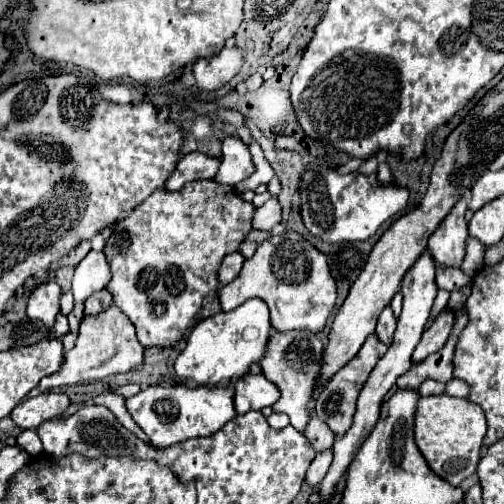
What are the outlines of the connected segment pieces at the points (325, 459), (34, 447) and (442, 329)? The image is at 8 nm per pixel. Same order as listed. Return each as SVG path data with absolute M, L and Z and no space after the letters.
M326 449L326 451L318 453L318 455L314 457L314 461L310 463L308 471L306 471L306 481L308 481L310 485L318 485L318 483L326 477L330 463L332 463L332 449Z
M22 431L16 439L18 439L18 445L24 447L24 451L30 453L32 457L36 457L36 455L42 453L42 443L40 443L36 431Z
M444 309L444 311L436 317L436 321L424 331L420 343L416 345L414 355L412 355L414 363L426 359L428 355L432 355L432 353L436 353L438 349L444 347L444 343L448 341L448 335L450 335L450 331L452 331L452 325L454 325L454 313L452 313L450 309Z

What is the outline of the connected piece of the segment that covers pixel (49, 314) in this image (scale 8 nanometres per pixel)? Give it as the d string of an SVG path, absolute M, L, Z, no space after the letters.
M54 281L38 285L28 299L28 311L26 313L30 315L30 319L44 321L46 327L50 329L54 325L58 311L60 311L60 303L58 303L60 295L62 295L62 289Z

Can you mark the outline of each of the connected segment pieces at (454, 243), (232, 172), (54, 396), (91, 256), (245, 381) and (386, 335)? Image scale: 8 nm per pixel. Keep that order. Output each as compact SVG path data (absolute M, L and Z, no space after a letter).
M462 197L456 205L454 211L450 211L440 227L430 235L428 247L438 265L454 265L460 267L462 257L464 257L464 247L466 247L466 237L468 237L468 227L466 227L466 199Z
M226 137L222 143L222 159L218 173L214 175L216 183L238 185L256 171L248 147L238 137Z
M40 393L16 405L10 417L20 429L36 429L40 423L60 417L68 405L70 399L64 393Z
M90 251L76 267L72 279L74 301L86 301L92 293L102 291L110 281L110 265L102 251Z
M246 373L236 381L234 391L234 407L238 415L244 415L248 411L260 411L268 405L274 405L280 395L278 387L274 387L274 383L270 383L262 373Z
M386 305L378 317L378 325L376 325L376 335L386 343L390 345L392 343L392 335L394 335L394 329L396 329L396 317L390 309L390 305Z

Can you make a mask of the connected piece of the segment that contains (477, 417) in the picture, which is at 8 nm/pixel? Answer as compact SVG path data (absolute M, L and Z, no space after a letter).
M446 393L422 397L416 411L416 445L424 455L428 467L446 479L450 485L458 487L466 477L470 477L480 461L480 449L486 435L486 417L482 409L468 399L450 397Z

